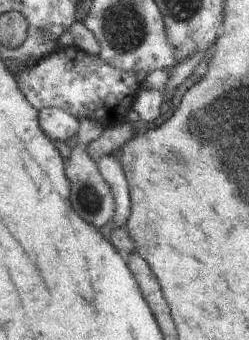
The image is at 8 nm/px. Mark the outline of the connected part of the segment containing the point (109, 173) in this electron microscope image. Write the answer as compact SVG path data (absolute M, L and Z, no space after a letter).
M112 153L107 156L102 156L96 166L115 199L115 214L111 219L112 223L107 223L108 227L100 229L100 233L102 233L106 239L110 239L110 231L114 228L121 228L124 226L127 223L128 217L130 217L130 192L118 155Z

